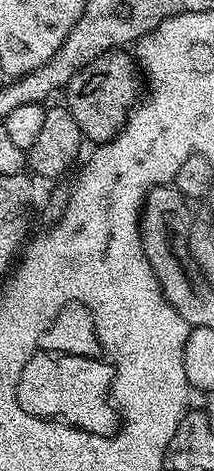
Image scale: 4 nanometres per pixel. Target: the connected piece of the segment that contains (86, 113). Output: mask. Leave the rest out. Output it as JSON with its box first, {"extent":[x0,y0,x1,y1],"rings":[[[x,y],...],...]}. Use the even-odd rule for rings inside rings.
{"extent":[64,49,140,145],"rings":[[[117,49],[96,57],[83,71],[78,71],[64,89],[64,106],[76,117],[76,125],[80,125],[83,136],[89,142],[91,139],[91,144],[101,145],[114,139],[139,102],[140,67],[130,53]]]}

